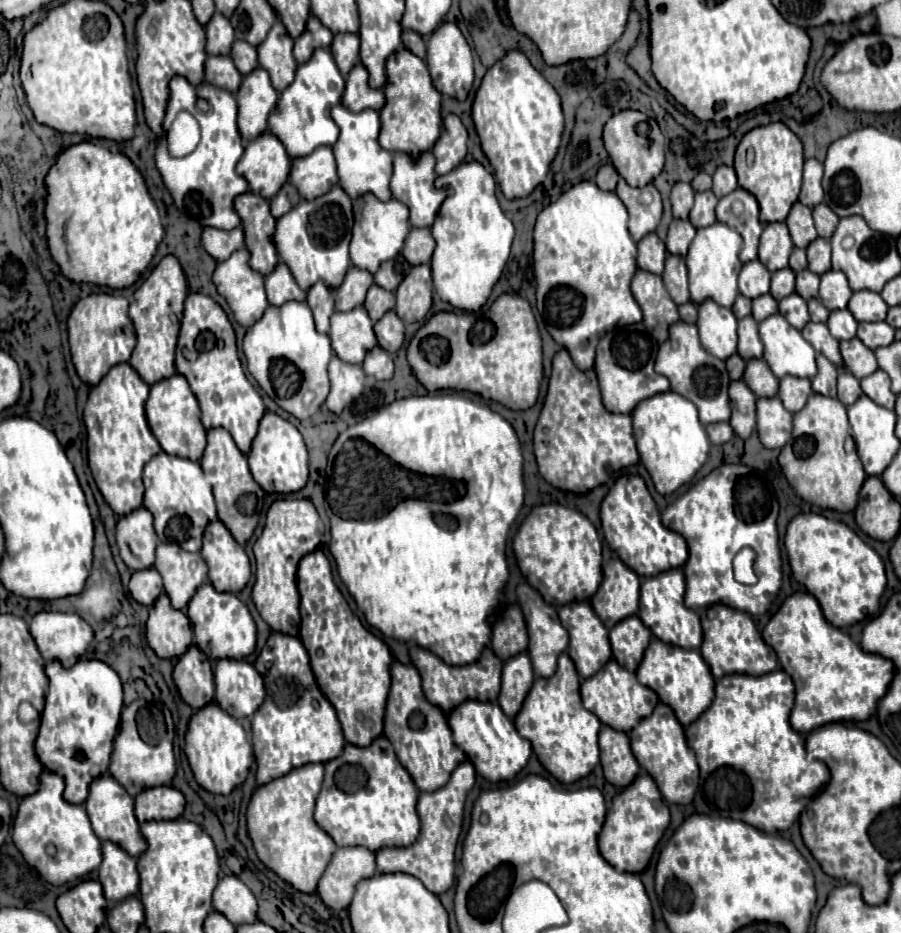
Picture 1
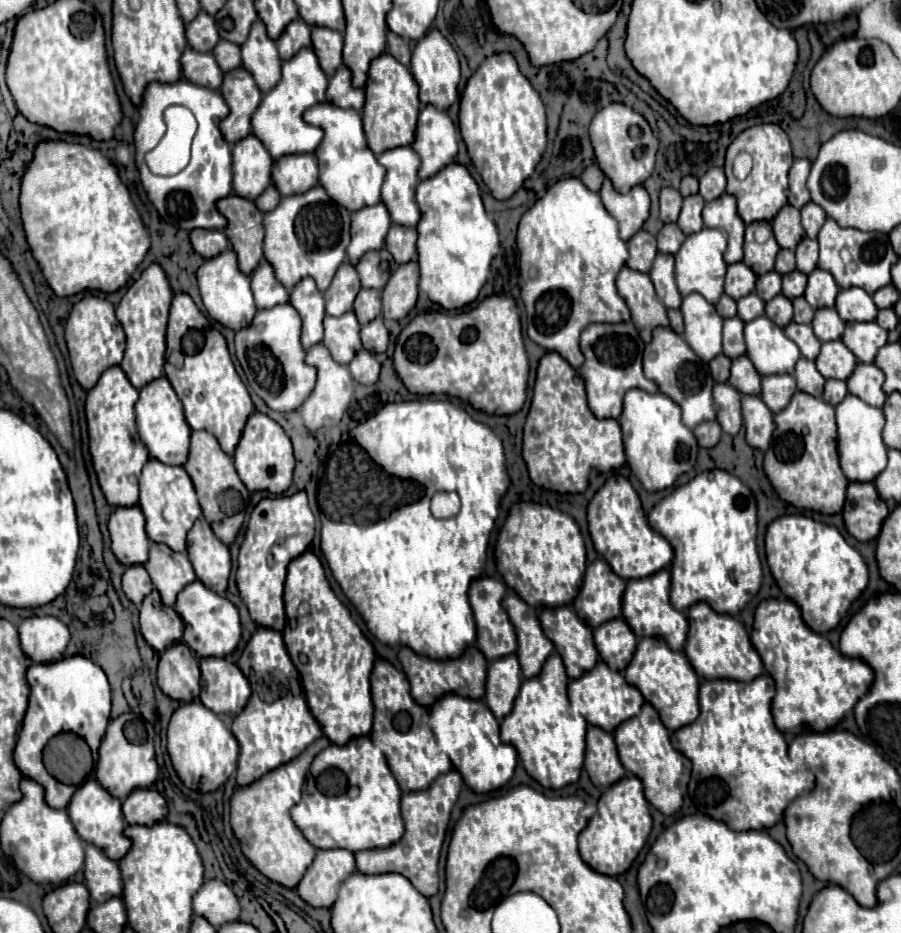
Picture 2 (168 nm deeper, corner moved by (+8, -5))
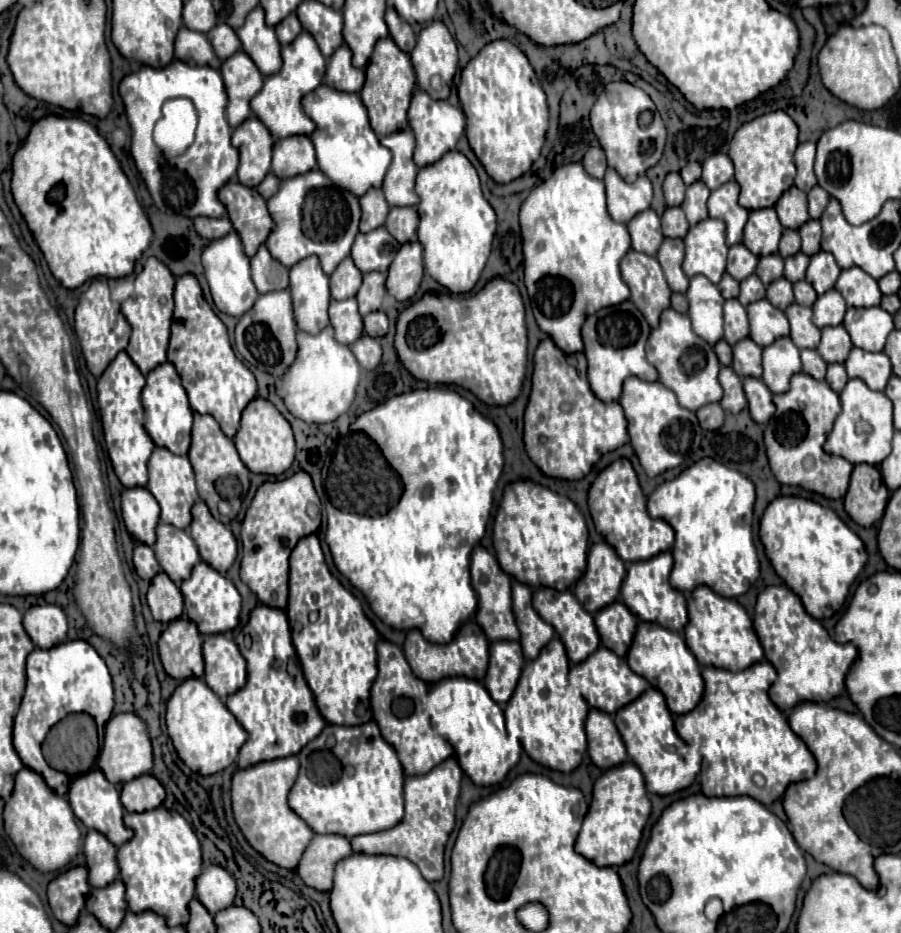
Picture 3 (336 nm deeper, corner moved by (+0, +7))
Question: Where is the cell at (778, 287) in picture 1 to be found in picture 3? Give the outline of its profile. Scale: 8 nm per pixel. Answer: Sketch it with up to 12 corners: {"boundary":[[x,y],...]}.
{"boundary":[[780,254],[758,258],[756,276],[770,284],[782,278],[784,260]]}

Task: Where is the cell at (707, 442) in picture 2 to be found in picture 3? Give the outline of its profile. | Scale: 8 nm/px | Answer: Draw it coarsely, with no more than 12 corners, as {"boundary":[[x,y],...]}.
{"boundary":[[706,404],[696,410],[704,430],[718,430],[724,424],[720,404]]}

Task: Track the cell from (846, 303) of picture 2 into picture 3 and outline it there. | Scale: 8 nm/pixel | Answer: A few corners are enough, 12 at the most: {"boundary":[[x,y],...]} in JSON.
{"boundary":[[858,266],[842,270],[834,288],[848,306],[870,308],[878,282]]}

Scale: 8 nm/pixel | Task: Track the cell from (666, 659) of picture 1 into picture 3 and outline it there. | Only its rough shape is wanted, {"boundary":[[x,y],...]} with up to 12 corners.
{"boundary":[[640,620],[626,660],[686,714],[704,692],[678,632]]}

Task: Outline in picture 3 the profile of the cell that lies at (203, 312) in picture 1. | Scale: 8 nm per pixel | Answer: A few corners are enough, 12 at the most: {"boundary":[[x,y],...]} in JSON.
{"boundary":[[194,274],[176,278],[168,362],[232,438],[256,396]]}

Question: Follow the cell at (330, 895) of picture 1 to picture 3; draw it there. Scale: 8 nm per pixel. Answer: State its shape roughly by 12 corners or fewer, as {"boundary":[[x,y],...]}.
{"boundary":[[314,834],[296,866],[306,886],[328,892],[348,838]]}

